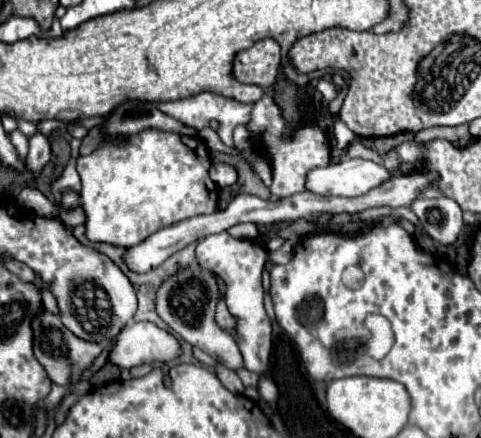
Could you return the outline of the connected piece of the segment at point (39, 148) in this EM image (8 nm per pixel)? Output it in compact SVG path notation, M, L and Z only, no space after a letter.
M36 133L30 137L30 151L24 159L24 165L28 165L26 171L32 175L40 175L44 165L50 161L50 143L42 133Z

